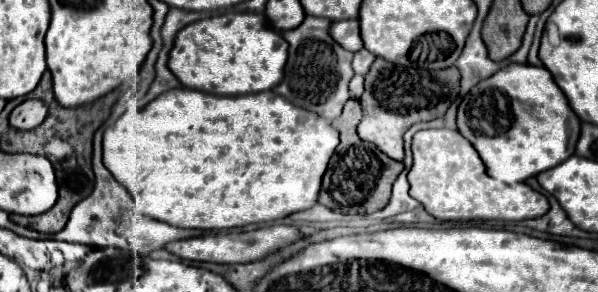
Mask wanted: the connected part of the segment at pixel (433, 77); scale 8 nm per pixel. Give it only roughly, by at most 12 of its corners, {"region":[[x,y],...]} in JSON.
{"region":[[376,58],[360,138],[404,160],[404,132],[446,114],[460,72]]}

